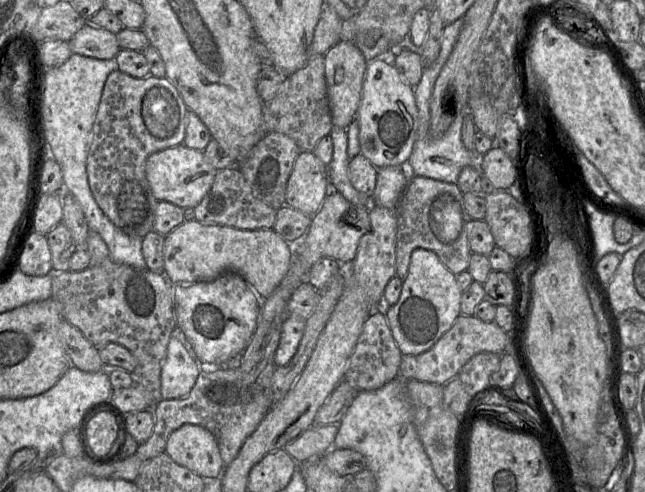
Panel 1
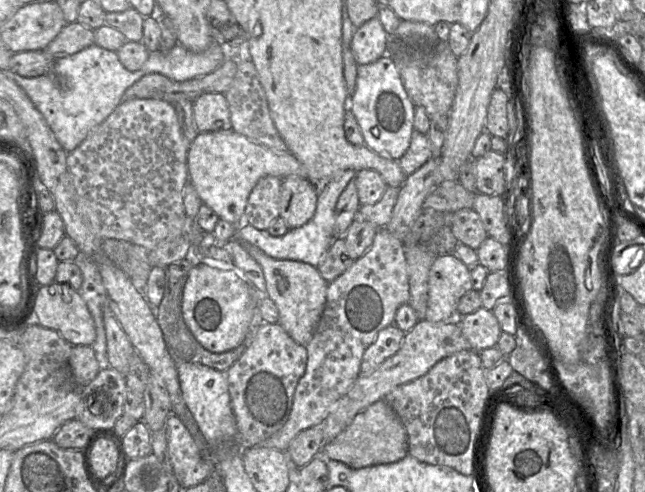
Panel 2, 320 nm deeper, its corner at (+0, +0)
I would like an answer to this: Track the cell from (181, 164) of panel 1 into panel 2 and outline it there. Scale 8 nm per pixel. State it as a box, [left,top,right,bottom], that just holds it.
[187,130,306,228]

